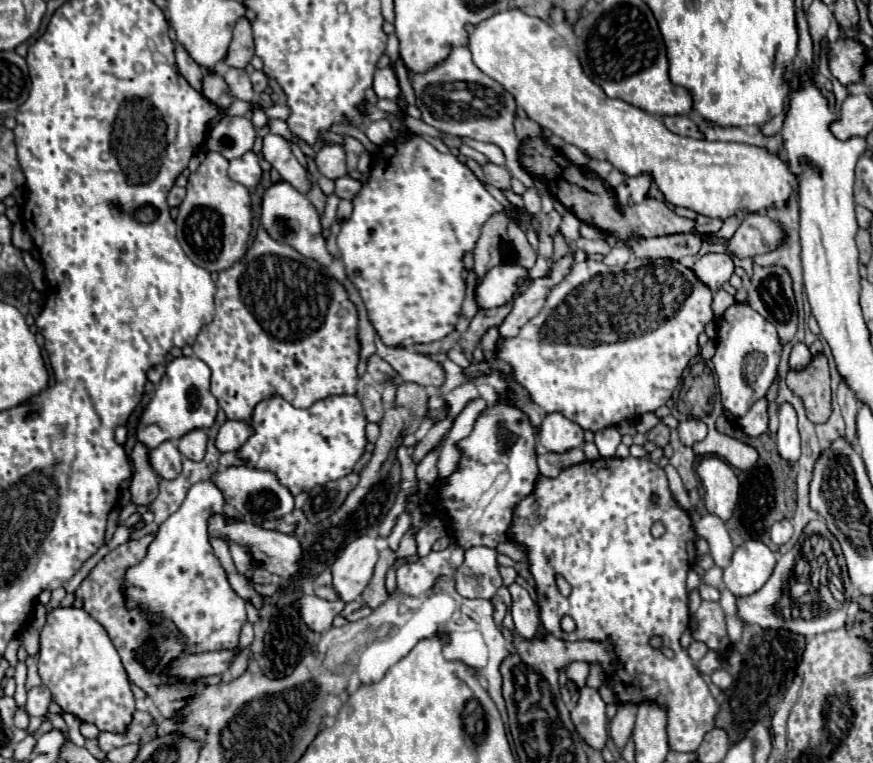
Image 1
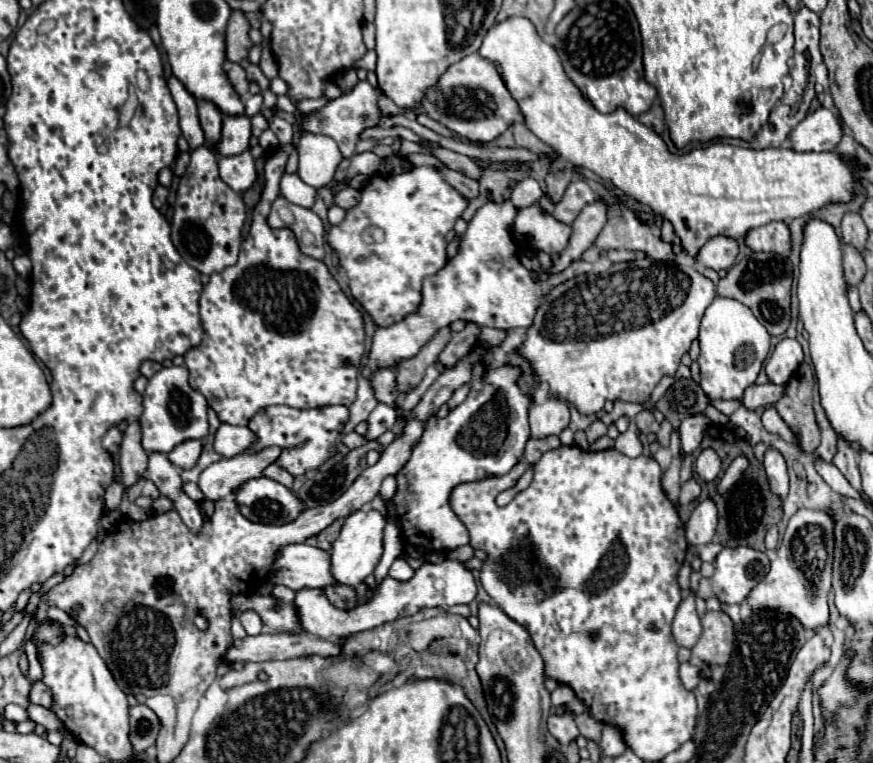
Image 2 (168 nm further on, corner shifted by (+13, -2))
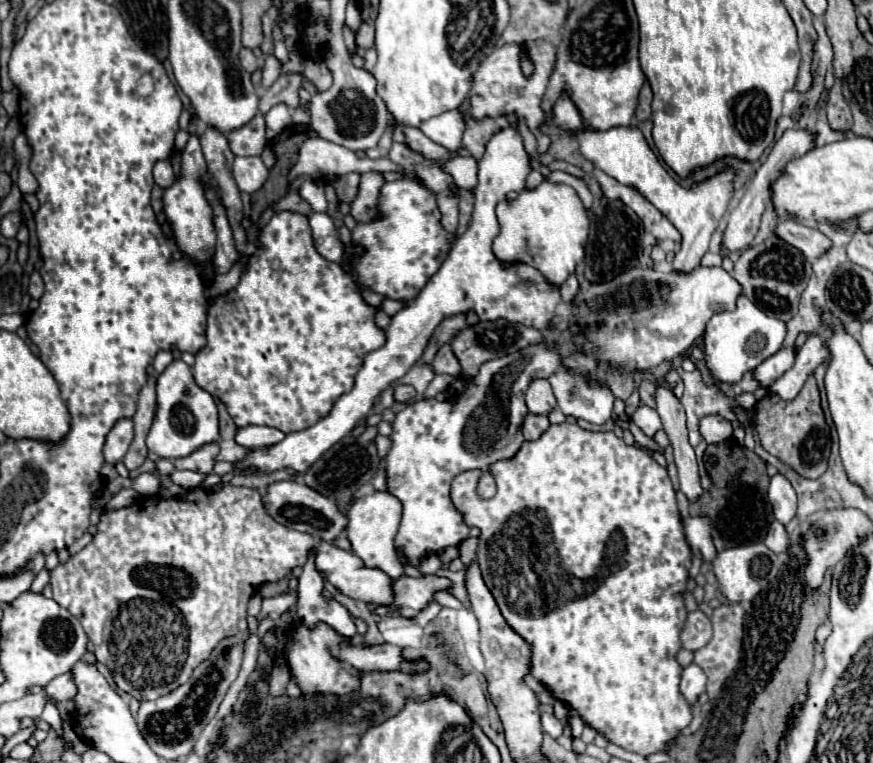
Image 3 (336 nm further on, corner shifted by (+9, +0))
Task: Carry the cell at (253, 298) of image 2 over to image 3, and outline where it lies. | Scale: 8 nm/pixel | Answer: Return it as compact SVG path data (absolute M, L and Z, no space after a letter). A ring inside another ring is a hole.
M277 212L269 224L261 230L259 234L259 242L261 246L247 258L247 266L241 274L241 282L225 292L225 294L219 294L215 296L209 306L207 306L207 344L201 352L195 354L195 364L193 364L193 378L195 382L207 390L211 396L219 398L229 416L233 418L235 426L249 426L249 424L259 424L259 426L271 426L271 428L277 428L281 432L297 432L297 430L305 430L309 426L313 426L315 422L319 422L321 418L325 418L333 404L347 392L351 392L351 386L353 386L353 378L355 374L361 370L363 366L363 358L371 352L371 350L377 350L379 346L383 346L385 342L385 334L383 330L377 328L375 324L375 308L367 306L359 294L359 286L357 286L357 280L349 274L343 272L343 268L335 262L329 262L325 260L313 246L313 238L311 238L311 228L309 228L309 222L303 214L295 214L295 212Z

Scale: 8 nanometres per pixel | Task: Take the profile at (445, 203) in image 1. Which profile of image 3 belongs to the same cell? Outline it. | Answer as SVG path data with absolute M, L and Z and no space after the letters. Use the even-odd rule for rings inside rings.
M417 178L385 182L381 186L377 210L379 218L365 224L359 222L351 230L353 246L363 248L355 260L355 276L365 288L407 304L439 270L455 242L455 236L441 226L441 210L435 192Z

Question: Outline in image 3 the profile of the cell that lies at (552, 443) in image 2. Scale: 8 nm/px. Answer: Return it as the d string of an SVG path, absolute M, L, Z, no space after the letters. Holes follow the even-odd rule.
M527 414L525 422L523 422L523 436L529 442L535 442L541 438L541 434L549 428L549 418L547 416L535 416L535 414Z

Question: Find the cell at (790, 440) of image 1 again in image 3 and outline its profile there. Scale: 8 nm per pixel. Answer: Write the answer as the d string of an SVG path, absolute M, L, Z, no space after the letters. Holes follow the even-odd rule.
M775 474L769 484L769 502L773 506L773 514L781 524L787 524L797 512L797 494L791 482L783 474Z

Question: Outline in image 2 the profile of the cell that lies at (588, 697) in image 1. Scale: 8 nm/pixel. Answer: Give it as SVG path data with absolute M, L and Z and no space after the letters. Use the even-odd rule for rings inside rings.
M563 714L563 716L549 716L547 720L547 728L549 732L559 740L559 744L569 744L579 736L579 730L575 726L575 720L571 714Z

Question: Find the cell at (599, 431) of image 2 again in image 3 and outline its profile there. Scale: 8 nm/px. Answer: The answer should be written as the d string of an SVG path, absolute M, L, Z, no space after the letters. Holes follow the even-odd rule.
M559 370L549 378L557 406L573 418L605 424L611 418L613 394L605 386L587 386L583 376Z

